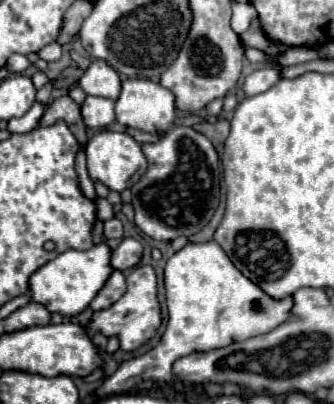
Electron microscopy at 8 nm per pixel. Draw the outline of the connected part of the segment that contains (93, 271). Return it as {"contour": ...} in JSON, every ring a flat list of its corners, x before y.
{"contour":[[103,240,89,250,67,250,59,254,55,260,41,266,29,280,29,292,33,302,47,306,49,312,59,312,61,316,77,316,85,308,89,308,91,300,105,286,107,278,113,272,111,266,111,248]]}

